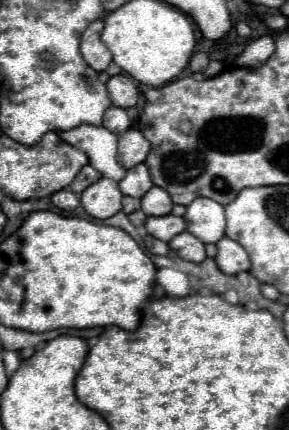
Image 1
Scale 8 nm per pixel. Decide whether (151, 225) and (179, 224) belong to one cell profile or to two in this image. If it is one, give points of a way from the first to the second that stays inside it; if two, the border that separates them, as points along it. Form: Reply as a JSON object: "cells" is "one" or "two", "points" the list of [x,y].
{"cells":"one","points":[[169,219]]}

